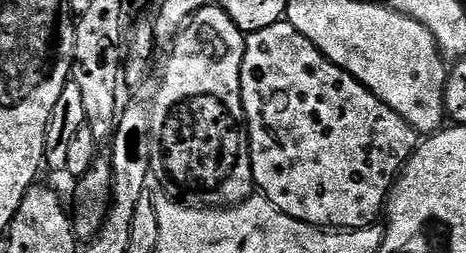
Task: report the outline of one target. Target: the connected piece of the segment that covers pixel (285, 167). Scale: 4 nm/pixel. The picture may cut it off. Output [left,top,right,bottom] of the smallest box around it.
[241,20,421,232]

